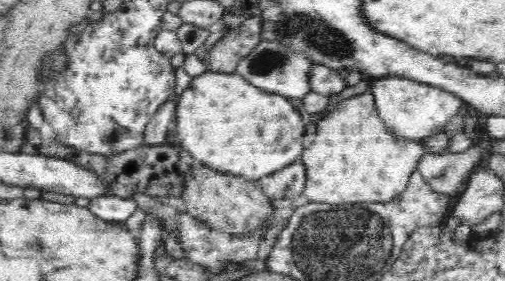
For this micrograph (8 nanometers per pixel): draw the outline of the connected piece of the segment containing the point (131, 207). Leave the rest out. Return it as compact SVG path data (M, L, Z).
M101 194L90 199L88 209L102 219L123 222L137 212L139 202L130 197Z

